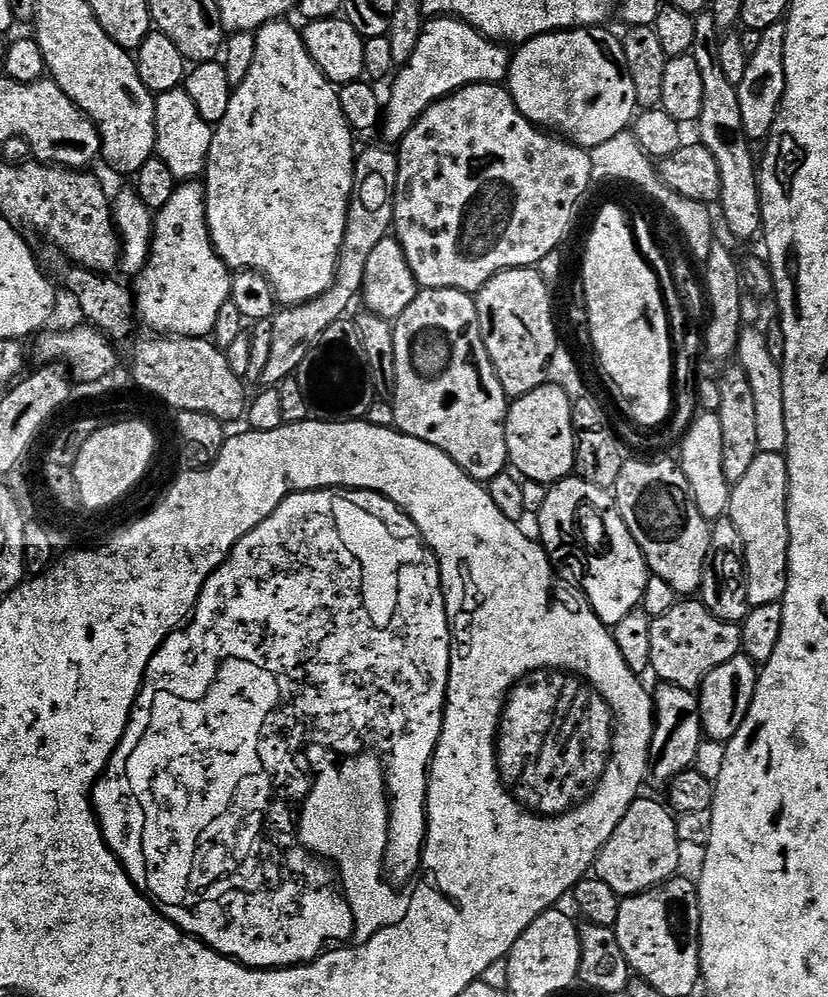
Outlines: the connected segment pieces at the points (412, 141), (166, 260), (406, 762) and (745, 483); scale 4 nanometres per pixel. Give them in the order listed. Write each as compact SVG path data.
M471 84L433 102L400 141L396 195L392 197L392 232L400 243L406 262L421 289L449 288L475 294L497 272L505 272L507 268L539 266L546 254L557 251L561 247L559 244L567 238L568 231L572 228L572 219L576 216L576 203L587 194L588 183L592 184L593 180L589 153L531 124L516 108L507 87L500 84Z
M200 182L177 183L174 194L170 194L170 202L155 213L152 226L152 249L148 261L141 272L135 273L136 290L134 288L134 312L149 328L149 333L160 336L179 338L211 337L214 321L218 318L218 310L226 306L232 294L232 272L223 258L216 253L212 245L208 229L208 209L206 207L206 188Z
M321 488L321 489L319 489L319 490L317 490L317 491L314 491L314 492L294 492L294 493L291 493L291 494L290 494L290 495L289 495L289 496L287 496L287 498L285 498L285 500L284 500L284 501L283 501L283 502L282 502L282 503L281 503L281 504L280 504L280 505L279 505L279 506L278 506L278 507L277 507L277 508L275 508L275 510L273 510L273 511L272 511L272 513L271 513L271 514L269 514L269 515L268 515L268 516L267 516L267 518L266 518L266 519L264 519L264 521L263 521L263 522L261 522L261 523L260 523L260 524L259 524L259 526L258 526L258 527L257 527L257 528L255 528L255 529L254 529L254 530L250 530L250 531L249 531L249 532L247 532L247 533L246 533L246 535L244 535L244 536L243 536L243 537L242 537L242 539L240 539L240 541L239 541L239 542L238 542L238 543L236 543L236 544L235 544L235 546L234 546L234 547L233 547L233 548L232 548L232 552L231 552L231 554L229 554L229 556L228 556L228 559L227 559L227 560L225 560L225 562L224 562L224 564L223 564L223 566L221 566L221 568L219 568L219 569L218 569L218 571L217 571L217 572L213 572L213 573L212 573L212 577L211 577L211 578L210 578L210 579L209 579L209 580L208 580L208 581L207 581L207 582L206 582L206 583L205 583L205 584L204 584L204 588L203 588L203 589L202 589L202 591L201 591L201 592L200 592L200 601L199 601L199 602L197 602L197 603L196 603L196 606L195 606L195 609L194 609L194 611L193 611L193 613L192 613L192 615L191 615L191 617L190 617L190 619L189 619L189 620L188 620L188 621L187 621L187 624L186 624L186 626L184 626L184 627L181 627L181 628L180 628L180 629L179 629L179 630L177 630L177 631L175 631L175 632L172 632L172 633L171 633L171 634L170 634L170 635L168 635L168 637L167 637L167 638L165 638L165 640L164 640L164 642L163 642L163 644L161 644L161 646L160 646L160 649L159 649L159 650L158 650L158 651L157 651L157 652L155 652L155 654L153 654L153 656L152 656L152 660L151 660L151 661L150 661L150 662L149 662L149 664L148 664L148 669L147 669L147 670L146 670L146 674L145 674L145 675L144 675L144 683L143 683L143 684L141 684L141 686L140 686L140 692L139 692L139 693L138 693L138 694L137 694L137 695L136 695L136 704L135 704L135 706L134 706L134 707L133 707L133 710L134 710L134 711L135 711L135 712L136 712L136 716L132 716L132 728L128 728L128 740L124 740L124 748L128 748L128 756L132 756L132 768L128 768L128 776L132 776L132 788L136 788L136 796L140 796L140 800L144 800L144 809L147 809L147 812L152 812L152 814L148 814L148 815L147 815L147 816L148 816L148 818L150 818L150 816L152 816L152 820L148 820L148 823L147 823L147 824L150 824L150 822L154 822L154 824L156 824L156 822L158 822L158 824L160 824L160 826L162 826L162 836L160 836L160 834L158 834L158 832L156 832L156 836L158 836L158 838L156 838L156 836L154 836L154 838L152 838L152 840L150 840L150 832L147 832L147 852L148 852L148 859L149 859L149 860L148 860L148 870L149 870L149 872L150 872L150 873L151 873L151 887L152 887L152 888L156 888L156 896L160 896L160 900L164 900L164 904L172 904L172 908L164 908L164 912L168 912L168 916L176 916L176 920L180 920L180 924L184 924L184 932L187 932L187 933L188 933L188 935L190 935L190 936L194 936L194 937L196 937L196 939L198 939L198 940L200 940L200 941L202 941L202 943L204 943L204 944L206 944L206 945L208 945L208 947L209 947L209 948L212 948L212 949L213 949L213 950L214 950L214 951L215 951L215 952L221 952L221 953L222 953L222 954L223 954L223 955L224 955L224 956L229 956L229 957L230 957L230 958L231 958L231 960L236 960L236 961L238 961L238 962L239 962L239 963L240 963L240 964L244 964L244 965L245 965L245 966L246 966L246 967L247 967L247 968L255 968L255 969L257 969L257 970L267 970L267 969L270 969L270 968L294 968L294 967L297 967L297 966L299 966L299 965L301 965L301 964L307 964L307 963L308 963L308 961L309 961L309 960L314 960L314 959L316 959L316 957L317 957L317 956L319 956L319 955L320 955L320 953L321 953L321 952L323 952L323 951L325 951L325 949L327 949L327 948L328 948L328 947L329 947L329 946L348 946L348 945L351 945L351 944L352 944L352 943L353 943L353 941L355 941L355 940L356 940L356 939L357 939L357 938L359 938L359 939L360 939L360 940L361 940L361 941L365 941L365 940L368 940L368 939L369 939L369 938L371 938L371 936L373 936L373 935L374 935L374 934L376 934L376 933L377 933L377 932L378 932L378 930L379 930L379 929L380 929L380 928L384 928L384 927L385 927L385 926L387 926L387 924L395 924L395 923L396 923L396 921L397 921L397 920L400 920L400 919L401 919L401 918L403 918L403 917L404 917L404 910L405 910L405 908L407 908L407 906L408 906L408 901L409 901L409 899L410 899L410 889L411 889L411 888L412 888L412 887L413 887L413 884L414 884L414 881L415 881L415 880L416 880L416 879L417 879L417 876L418 876L418 873L419 873L419 871L420 871L420 869L421 869L421 866L420 866L420 858L421 858L421 855L422 855L422 853L423 853L423 851L424 851L424 833L425 833L425 831L426 831L426 805L427 805L427 802L428 802L428 765L429 765L429 764L431 764L431 763L432 763L432 755L433 755L433 754L434 754L434 750L435 750L435 749L436 749L436 743L437 743L437 742L438 742L438 738L439 738L439 737L440 737L440 727L441 727L441 726L442 726L442 722L443 722L443 721L444 721L444 699L445 699L445 698L446 698L446 694L447 694L447 693L448 693L448 671L449 671L449 670L450 670L450 658L451 658L451 657L452 657L452 630L451 630L451 628L449 628L449 627L448 627L448 611L447 611L447 610L446 610L446 606L445 606L445 605L444 605L444 587L442 587L442 585L441 585L441 584L440 584L440 563L438 563L438 562L437 562L437 561L436 561L436 555L434 555L434 554L433 554L433 552L432 552L432 550L431 550L431 548L429 548L429 547L428 547L428 545L427 545L427 544L425 544L425 543L424 543L424 541L423 541L423 540L421 540L421 539L420 539L420 537L419 537L419 535L418 535L418 533L417 533L417 530L416 530L416 527L415 527L415 526L413 526L413 525L412 525L412 521L411 521L411 520L409 520L409 518L408 518L408 516L407 516L407 514L405 514L405 512L403 512L403 510L401 510L401 508L399 508L399 507L398 507L398 506L394 506L394 502L390 502L390 501L389 501L389 500L387 500L387 499L386 499L386 497L385 497L385 496L380 496L380 495L379 495L379 494L377 494L377 492L366 492L366 491L363 491L363 490L337 490L337 489L335 489L335 488Z
M759 451L746 474L731 485L727 519L742 534L744 565L748 575L748 608L768 608L781 603L788 585L788 467L783 452Z

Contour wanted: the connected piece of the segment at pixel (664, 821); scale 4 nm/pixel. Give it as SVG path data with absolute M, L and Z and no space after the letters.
M637 798L626 810L626 818L618 822L614 834L610 834L610 842L602 846L602 850L596 856L594 865L595 879L606 882L610 890L614 890L623 898L626 896L636 896L639 892L645 892L651 888L657 888L659 884L664 884L667 880L673 879L680 868L680 836L676 833L677 817L662 803L656 800L644 800Z

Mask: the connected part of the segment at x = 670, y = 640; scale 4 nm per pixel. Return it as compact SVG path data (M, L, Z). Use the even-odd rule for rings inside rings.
M684 598L661 617L653 619L650 626L650 656L651 671L656 671L657 681L673 684L687 692L696 692L700 681L710 670L722 666L722 662L730 662L730 658L741 655L742 636L740 640L740 624L720 620L715 612L708 609L707 604L696 598Z

